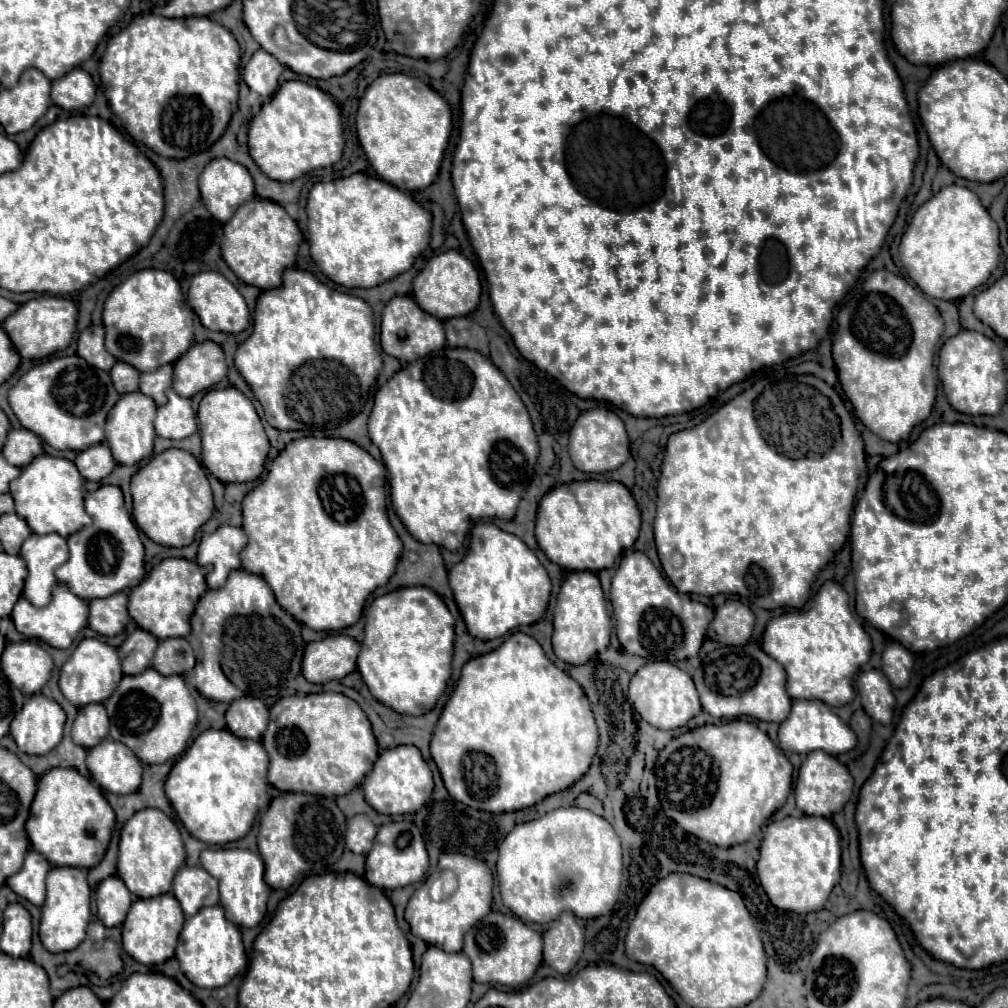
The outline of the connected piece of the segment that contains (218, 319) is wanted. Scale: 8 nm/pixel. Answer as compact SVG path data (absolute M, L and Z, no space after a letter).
M202 271L194 275L188 291L188 303L194 313L200 317L200 323L210 331L224 331L224 333L240 333L250 323L250 311L244 297L238 289L218 271Z

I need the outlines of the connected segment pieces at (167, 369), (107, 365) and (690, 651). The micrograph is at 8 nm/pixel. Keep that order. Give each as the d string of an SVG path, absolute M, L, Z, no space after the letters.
M162 365L152 373L140 375L140 391L156 401L156 405L164 405L166 389L172 385L172 365Z
M86 327L80 331L78 337L78 357L84 357L90 365L96 365L98 369L110 371L116 359L106 351L104 347L104 327Z
M642 551L624 555L612 579L610 601L616 617L616 635L626 653L648 661L680 661L698 655L714 611L688 594L678 593Z

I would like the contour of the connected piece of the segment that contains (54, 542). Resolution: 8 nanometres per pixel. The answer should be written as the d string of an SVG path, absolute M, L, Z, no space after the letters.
M58 533L28 537L20 549L20 557L26 561L28 577L24 585L24 597L34 607L44 607L52 599L52 589L58 583L54 577L56 567L68 561L66 539Z

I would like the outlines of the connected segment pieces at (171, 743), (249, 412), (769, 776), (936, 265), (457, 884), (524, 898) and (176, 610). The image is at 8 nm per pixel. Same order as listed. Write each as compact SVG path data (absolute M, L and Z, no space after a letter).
M156 669L140 675L122 677L116 693L104 703L110 717L110 737L128 745L142 763L166 763L178 757L192 735L198 721L196 701L180 675L164 677Z
M236 387L208 391L198 409L202 463L220 483L248 483L262 475L270 451L268 437L252 401Z
M750 721L704 725L672 739L656 761L658 799L668 817L686 833L716 847L750 841L786 803L792 765L770 737Z
M948 185L940 189L932 199L928 199L918 211L914 213L912 221L908 223L902 241L900 241L900 261L908 273L908 277L928 295L934 299L956 301L966 297L970 291L980 287L988 281L992 271L998 265L1000 257L1000 241L998 241L998 225L992 221L988 211L982 207L976 193L960 185Z
M442 853L435 875L421 883L406 905L406 921L410 931L426 941L428 945L440 947L442 951L462 951L464 933L490 913L492 907L492 873L480 859L466 857L462 853Z
M562 807L540 819L516 825L500 845L496 873L502 903L522 921L550 923L564 911L570 911L580 919L594 919L610 913L618 901L622 881L622 847L616 831L606 819L588 809Z
M164 559L158 563L132 591L128 613L140 629L152 633L156 639L186 637L190 633L190 617L200 595L206 591L204 569L188 559Z

